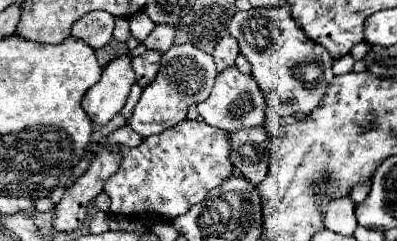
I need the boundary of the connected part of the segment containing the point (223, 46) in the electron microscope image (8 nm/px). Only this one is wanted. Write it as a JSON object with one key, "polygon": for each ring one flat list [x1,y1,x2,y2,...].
{"polygon":[[225,36,217,42,215,50,213,50,213,58,215,58,215,66,219,72,223,72,225,68,235,64,235,58,239,56,239,46,237,40,233,36]]}

